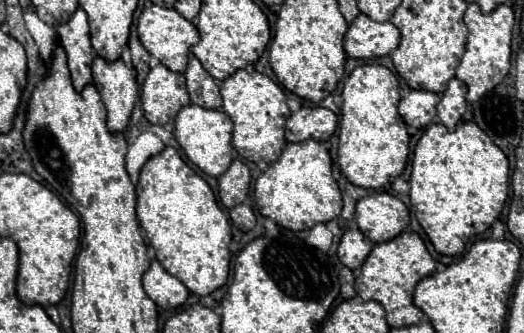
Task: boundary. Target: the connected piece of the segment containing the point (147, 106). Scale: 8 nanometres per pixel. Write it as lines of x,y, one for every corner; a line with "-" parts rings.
164,65
150,69
142,85
142,107
152,125
172,123
176,113
188,103
190,97
182,73
174,73

